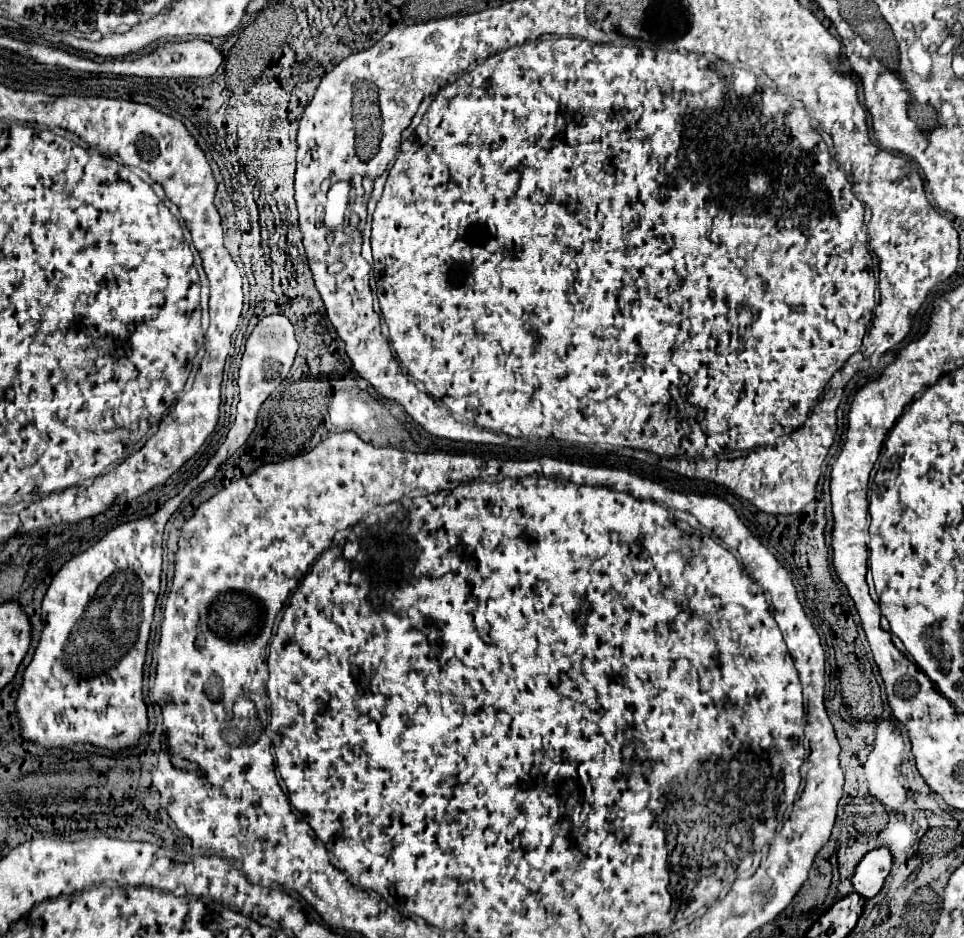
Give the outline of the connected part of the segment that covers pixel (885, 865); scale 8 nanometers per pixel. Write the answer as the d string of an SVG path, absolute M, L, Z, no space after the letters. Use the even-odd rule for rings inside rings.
M877 848L865 854L853 876L855 892L861 894L863 898L877 896L885 878L891 872L891 864L893 864L893 858L887 848Z

